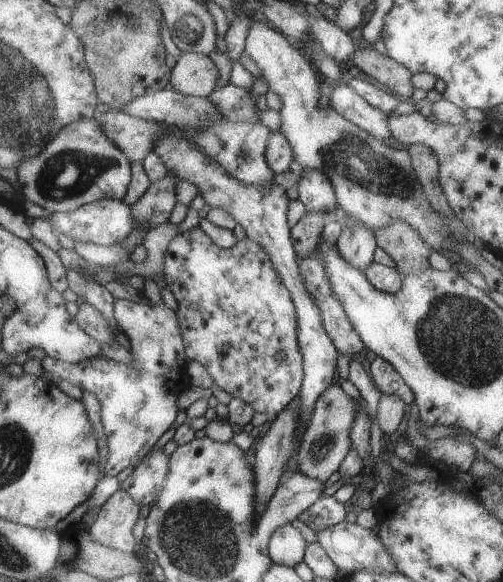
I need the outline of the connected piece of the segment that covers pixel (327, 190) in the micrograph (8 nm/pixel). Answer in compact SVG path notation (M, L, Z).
M300 170L300 179L295 184L298 199L306 211L324 211L331 214L337 208L332 183L322 171Z

